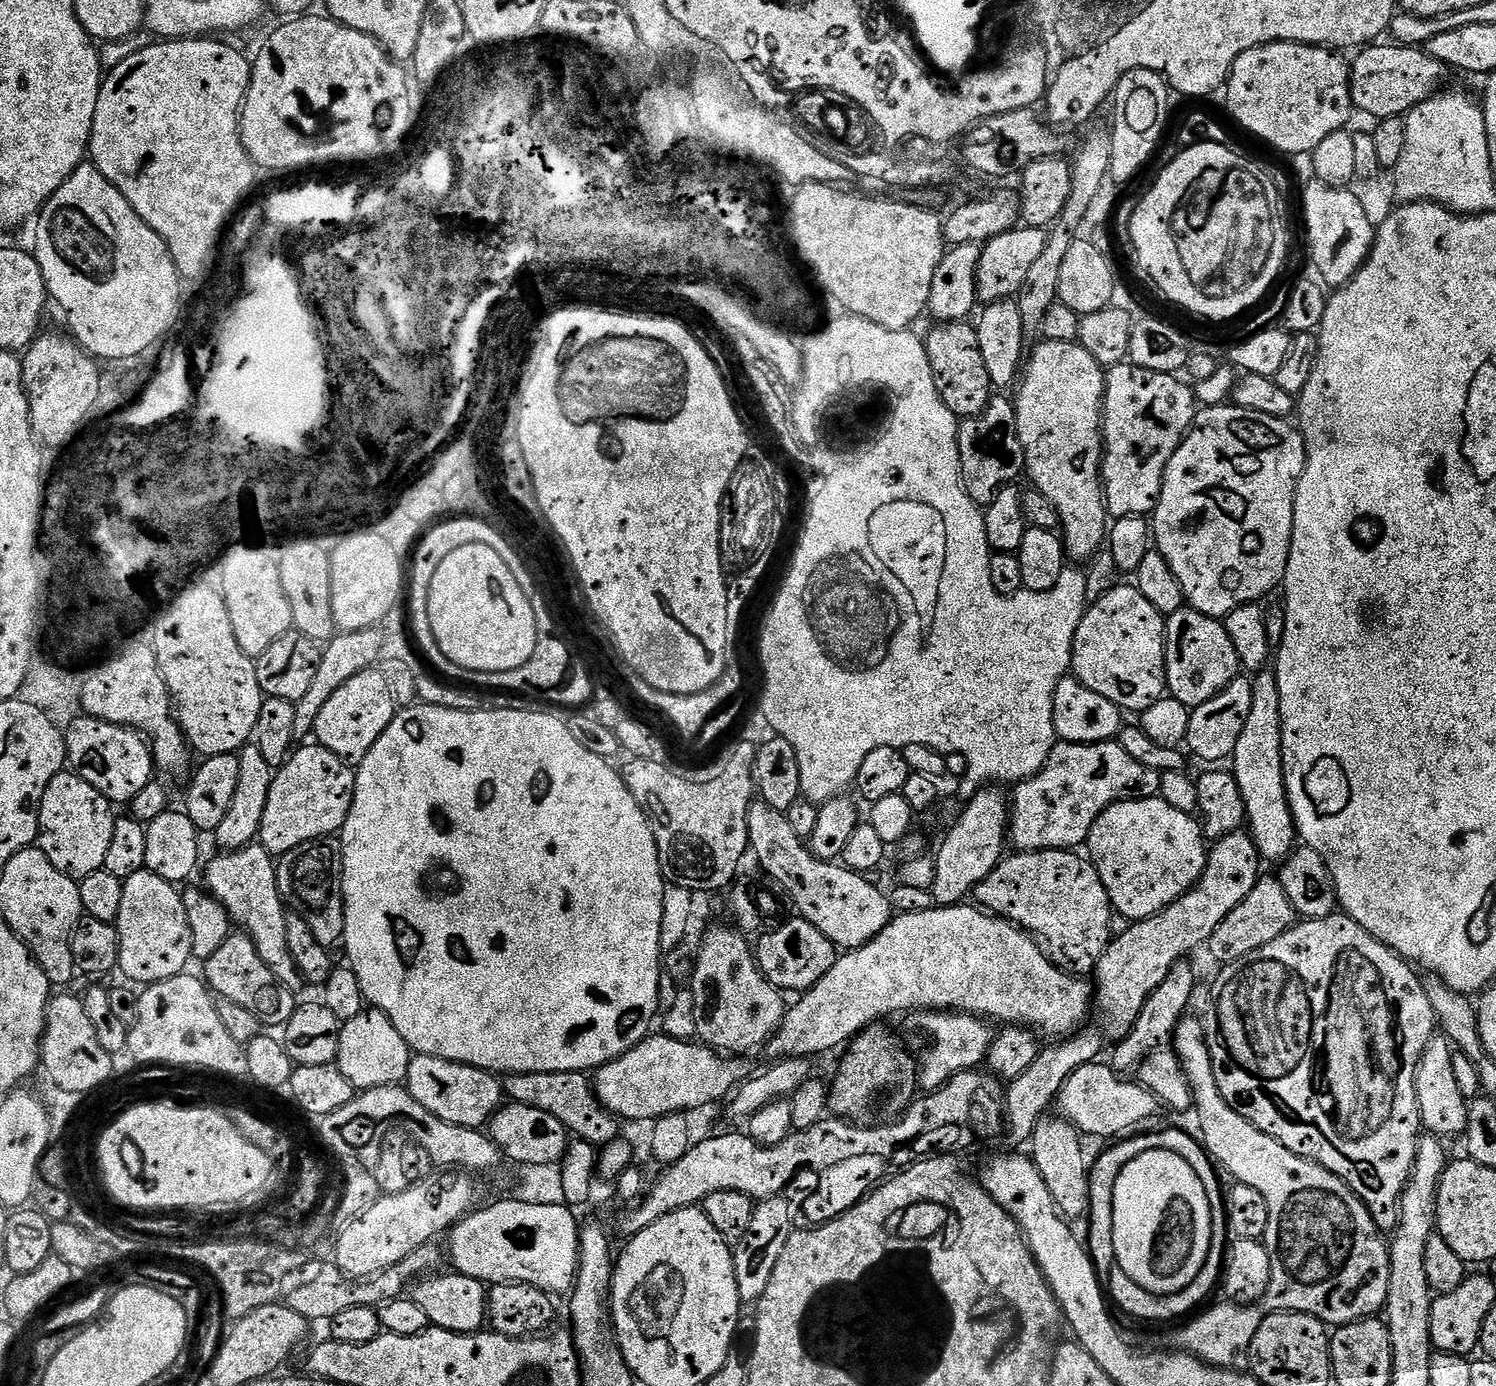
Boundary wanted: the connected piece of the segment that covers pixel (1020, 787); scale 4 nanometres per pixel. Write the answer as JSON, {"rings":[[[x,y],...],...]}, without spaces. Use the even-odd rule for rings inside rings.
{"rings":[[[1058,742],[1052,748],[1050,758],[1042,766],[1038,774],[1034,774],[1028,780],[1019,781],[1015,785],[1016,793],[1010,796],[1010,844],[1016,852],[1045,852],[1048,848],[1063,848],[1065,850],[1076,850],[1087,841],[1090,830],[1094,822],[1112,804],[1117,804],[1119,800],[1151,800],[1160,790],[1160,772],[1157,769],[1147,768],[1140,760],[1135,760],[1120,742],[1105,742],[1103,744],[1065,744]]]}

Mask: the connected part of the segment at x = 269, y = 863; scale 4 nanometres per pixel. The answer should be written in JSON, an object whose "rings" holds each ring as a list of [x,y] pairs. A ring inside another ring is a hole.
{"rings":[[[256,842],[249,844],[247,848],[239,848],[236,852],[221,851],[216,855],[220,856],[209,862],[208,873],[204,876],[203,883],[207,891],[228,912],[229,921],[252,939],[258,954],[262,954],[262,962],[266,962],[266,966],[274,970],[274,978],[278,978],[290,989],[299,989],[302,977],[290,954],[290,946],[286,943],[288,912],[276,881],[277,861],[271,852],[267,852]]]}

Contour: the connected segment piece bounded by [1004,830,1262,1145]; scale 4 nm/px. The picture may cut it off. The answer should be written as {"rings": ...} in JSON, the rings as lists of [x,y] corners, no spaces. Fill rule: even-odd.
{"rings":[[[1247,831],[1224,836],[1211,845],[1204,873],[1189,892],[1182,894],[1170,906],[1145,920],[1127,925],[1124,933],[1113,935],[1108,949],[1096,963],[1094,973],[1094,1015],[1071,1038],[1045,1047],[1034,1058],[1030,1070],[1007,1085],[1004,1097],[1006,1136],[1016,1144],[1027,1145],[1048,1107],[1057,1103],[1064,1081],[1087,1064],[1095,1064],[1109,1046],[1115,1046],[1130,1034],[1142,1006],[1166,982],[1166,974],[1179,960],[1191,957],[1195,948],[1203,949],[1209,938],[1222,926],[1226,914],[1254,890],[1262,875],[1262,857]],[[1096,979],[1096,980],[1095,980]],[[1096,1016],[1096,1017],[1095,1017]],[[1108,1044],[1108,1045],[1107,1045]]]}

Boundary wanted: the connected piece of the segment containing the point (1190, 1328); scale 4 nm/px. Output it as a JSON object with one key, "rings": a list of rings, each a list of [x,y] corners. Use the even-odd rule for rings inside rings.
{"rings":[[[1186,1016],[1181,1020],[1172,1046],[1191,1084],[1194,1113],[1200,1119],[1199,1135],[1204,1148],[1221,1169],[1224,1167],[1233,1176],[1231,1179],[1235,1183],[1250,1186],[1258,1190],[1262,1198],[1266,1198],[1270,1222],[1263,1243],[1270,1254],[1272,1267],[1270,1286],[1266,1286],[1266,1294],[1262,1294],[1260,1300],[1255,1304],[1223,1302],[1214,1305],[1209,1312],[1202,1313],[1181,1330],[1179,1347],[1213,1368],[1244,1370],[1250,1364],[1248,1351],[1254,1342],[1254,1334],[1258,1334],[1258,1326],[1262,1326],[1264,1319],[1276,1312],[1301,1312],[1318,1318],[1325,1326],[1352,1324],[1356,1320],[1366,1320],[1383,1313],[1390,1290],[1390,1262],[1386,1259],[1386,1240],[1380,1237],[1383,1236],[1382,1230],[1367,1206],[1354,1195],[1346,1182],[1342,1182],[1342,1178],[1322,1165],[1286,1150],[1282,1142],[1258,1130],[1258,1126],[1242,1118],[1242,1114],[1228,1105],[1216,1085],[1214,1056],[1208,1053],[1204,1028],[1198,1019]]]}

